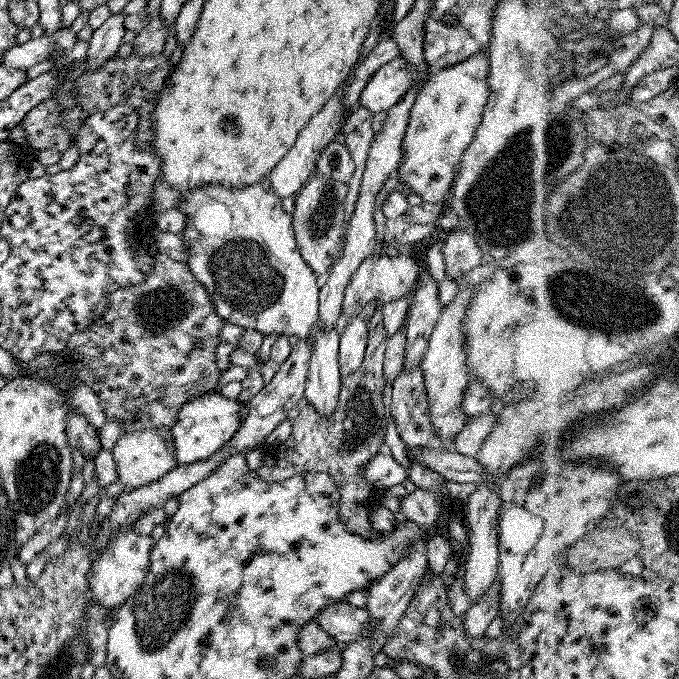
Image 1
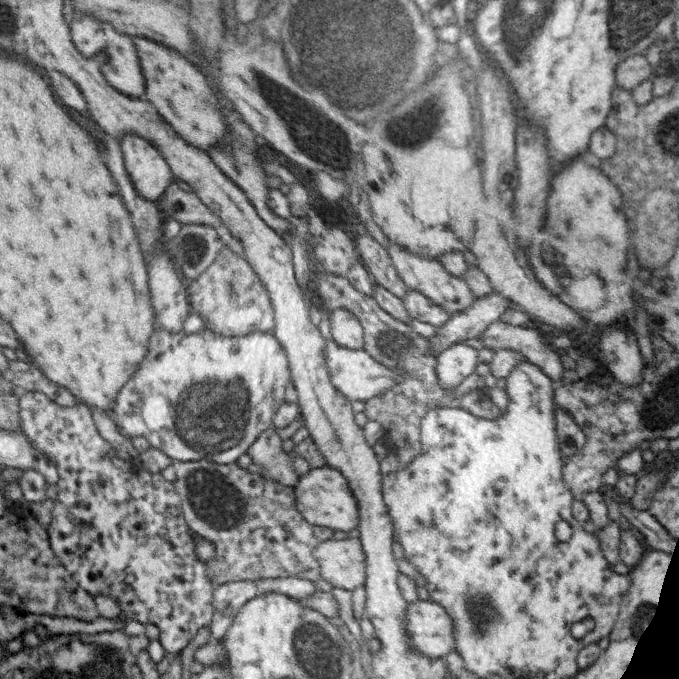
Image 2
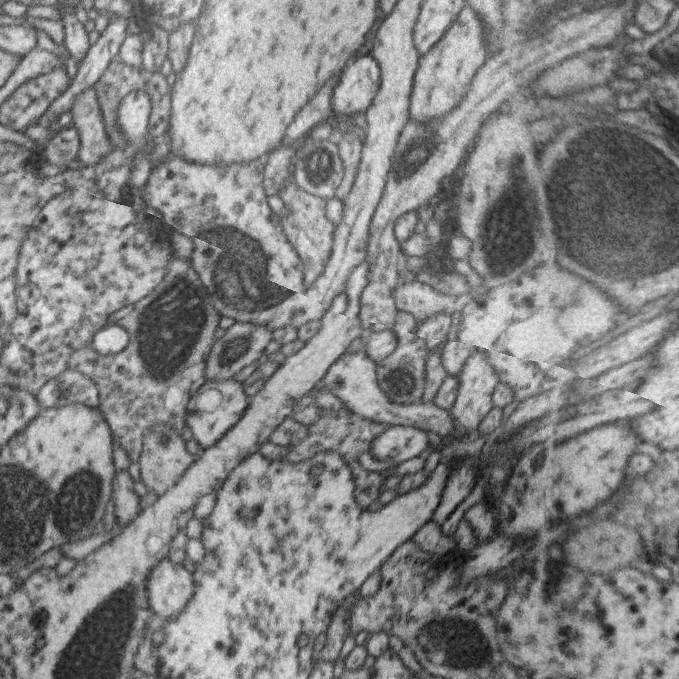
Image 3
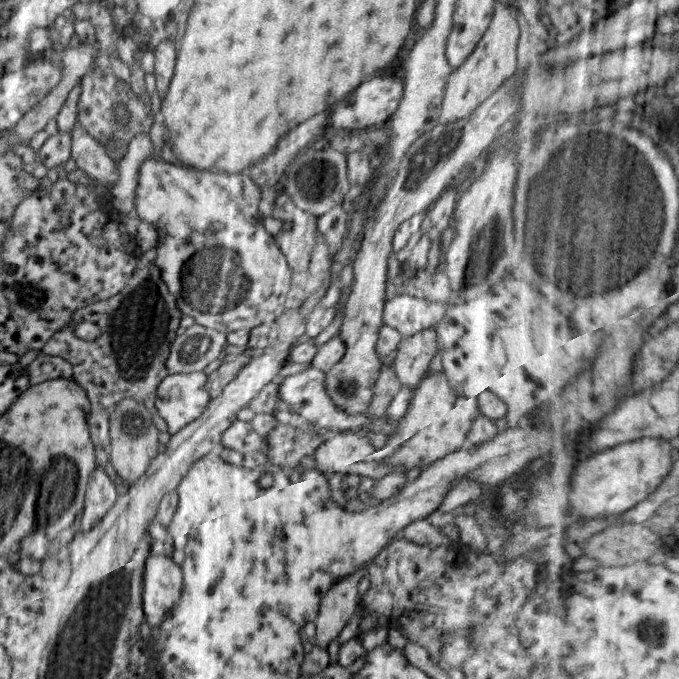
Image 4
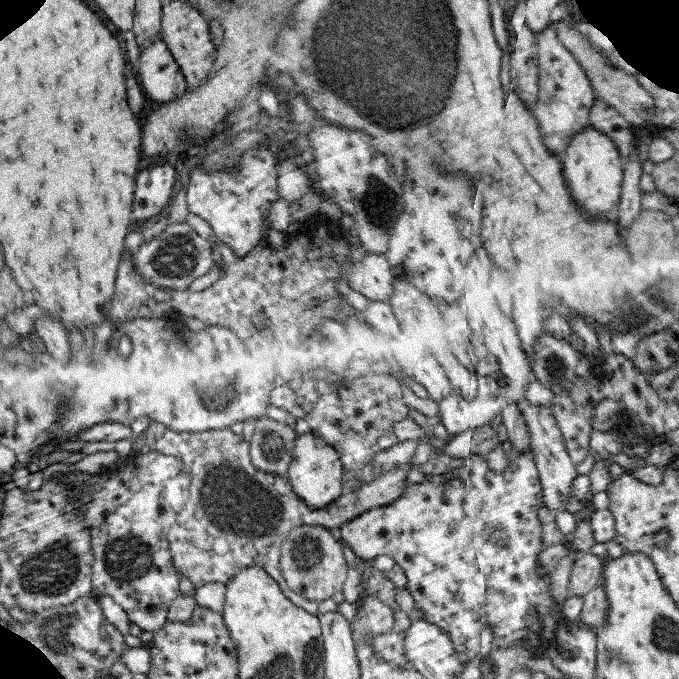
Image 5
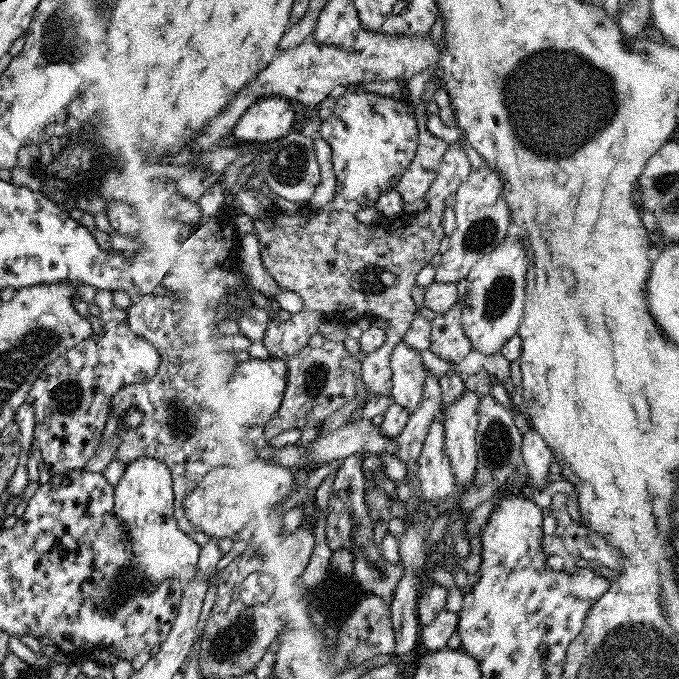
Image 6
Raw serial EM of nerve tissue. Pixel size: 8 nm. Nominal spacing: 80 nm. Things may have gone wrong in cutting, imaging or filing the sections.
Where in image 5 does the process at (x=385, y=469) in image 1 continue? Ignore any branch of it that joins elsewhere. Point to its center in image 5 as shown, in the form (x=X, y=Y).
(x=456, y=414)

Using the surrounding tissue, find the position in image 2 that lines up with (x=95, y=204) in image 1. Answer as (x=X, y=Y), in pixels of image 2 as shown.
(x=99, y=489)

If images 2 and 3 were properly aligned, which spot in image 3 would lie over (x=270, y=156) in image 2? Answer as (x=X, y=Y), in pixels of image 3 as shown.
(x=440, y=193)

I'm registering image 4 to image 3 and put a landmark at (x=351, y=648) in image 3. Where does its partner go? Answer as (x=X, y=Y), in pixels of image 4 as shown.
(x=347, y=645)

